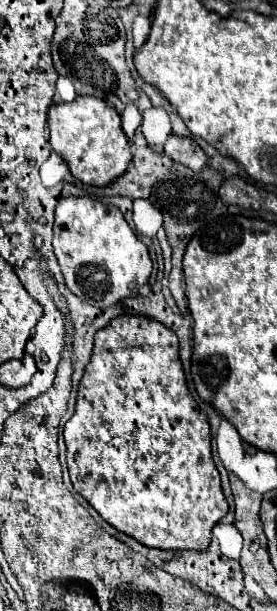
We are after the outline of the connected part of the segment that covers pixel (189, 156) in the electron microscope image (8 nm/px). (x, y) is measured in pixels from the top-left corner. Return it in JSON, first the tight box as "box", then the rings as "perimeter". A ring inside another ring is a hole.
{"box":[165,135,207,171],"perimeter":[[[171,135],[165,143],[165,153],[173,161],[179,161],[181,165],[187,165],[189,169],[195,169],[195,171],[203,169],[207,163],[203,149],[193,139],[187,139],[187,137]]]}

